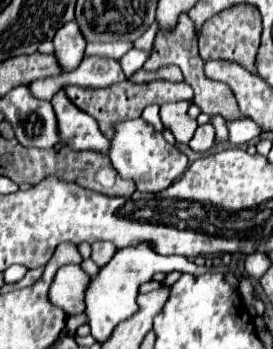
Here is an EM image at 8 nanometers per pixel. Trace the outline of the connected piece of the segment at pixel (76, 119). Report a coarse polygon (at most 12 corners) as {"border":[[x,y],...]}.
{"border":[[64,89],[52,97],[58,139],[72,151],[108,155],[98,123]]}

